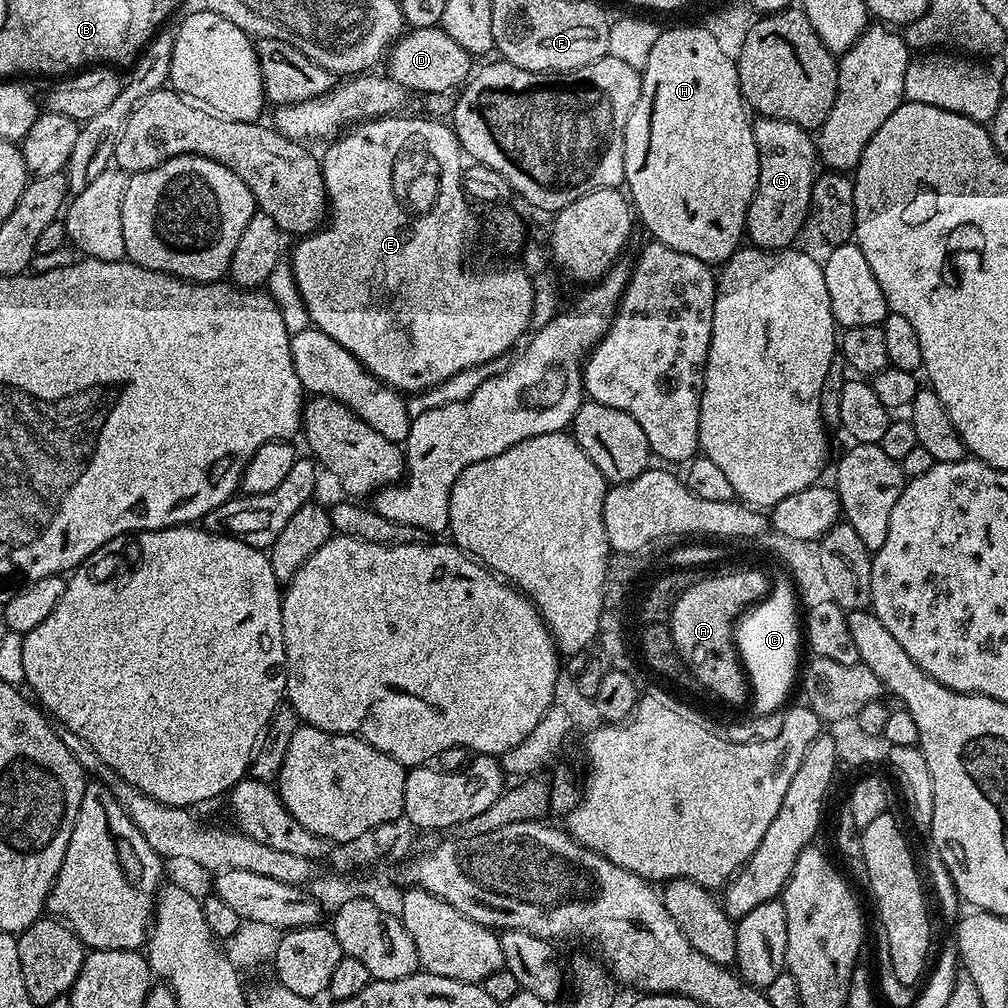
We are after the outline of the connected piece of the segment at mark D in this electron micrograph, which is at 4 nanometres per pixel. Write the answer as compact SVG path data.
M413 28L405 31L392 45L386 57L386 72L409 93L448 94L453 91L451 88L459 89L469 79L472 63L472 53L458 46L458 42L454 42L443 28Z

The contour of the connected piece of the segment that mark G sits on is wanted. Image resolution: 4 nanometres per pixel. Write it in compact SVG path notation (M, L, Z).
M769 116L757 119L752 133L758 146L758 186L744 223L746 236L755 247L763 248L765 252L788 250L795 245L792 243L803 230L804 223L807 225L810 220L812 187L818 175L816 146L805 129Z

